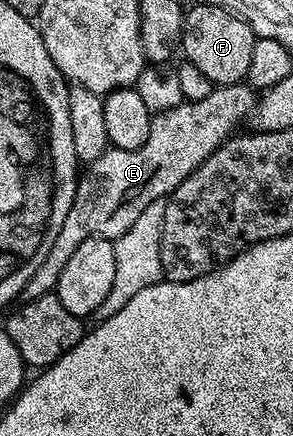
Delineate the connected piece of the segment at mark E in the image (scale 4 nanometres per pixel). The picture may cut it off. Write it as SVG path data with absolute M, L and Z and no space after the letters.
M246 82L212 87L201 102L184 100L172 109L154 113L145 146L137 150L108 147L101 158L86 165L75 186L73 206L69 206L69 214L65 214L65 222L61 222L61 230L57 238L53 238L49 254L45 254L45 262L41 262L29 282L25 282L22 299L29 301L52 295L58 289L65 262L69 262L73 250L77 250L85 238L103 236L114 242L137 222L145 206L170 196L174 188L181 186L193 170L201 167L227 141L242 120L244 123L250 117L256 99L256 89Z

